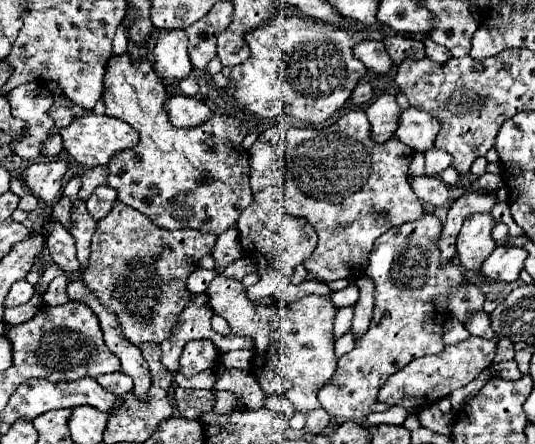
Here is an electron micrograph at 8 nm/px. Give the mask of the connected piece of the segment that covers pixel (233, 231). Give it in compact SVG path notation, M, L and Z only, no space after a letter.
M234 225L228 227L218 237L218 243L214 247L212 257L218 261L218 271L222 271L226 265L230 265L232 261L242 257L242 249L240 249L240 241L238 241L238 229Z

